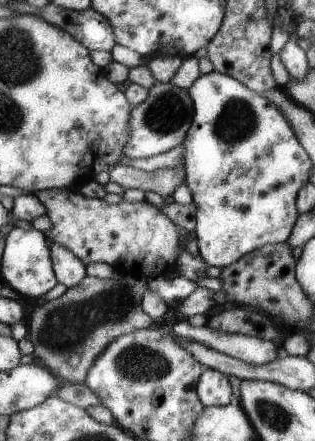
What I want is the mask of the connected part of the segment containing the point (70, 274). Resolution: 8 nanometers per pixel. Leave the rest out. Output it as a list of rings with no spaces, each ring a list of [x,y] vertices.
[[[46,240],[51,256],[52,270],[57,283],[73,288],[86,277],[85,267],[63,246]]]

